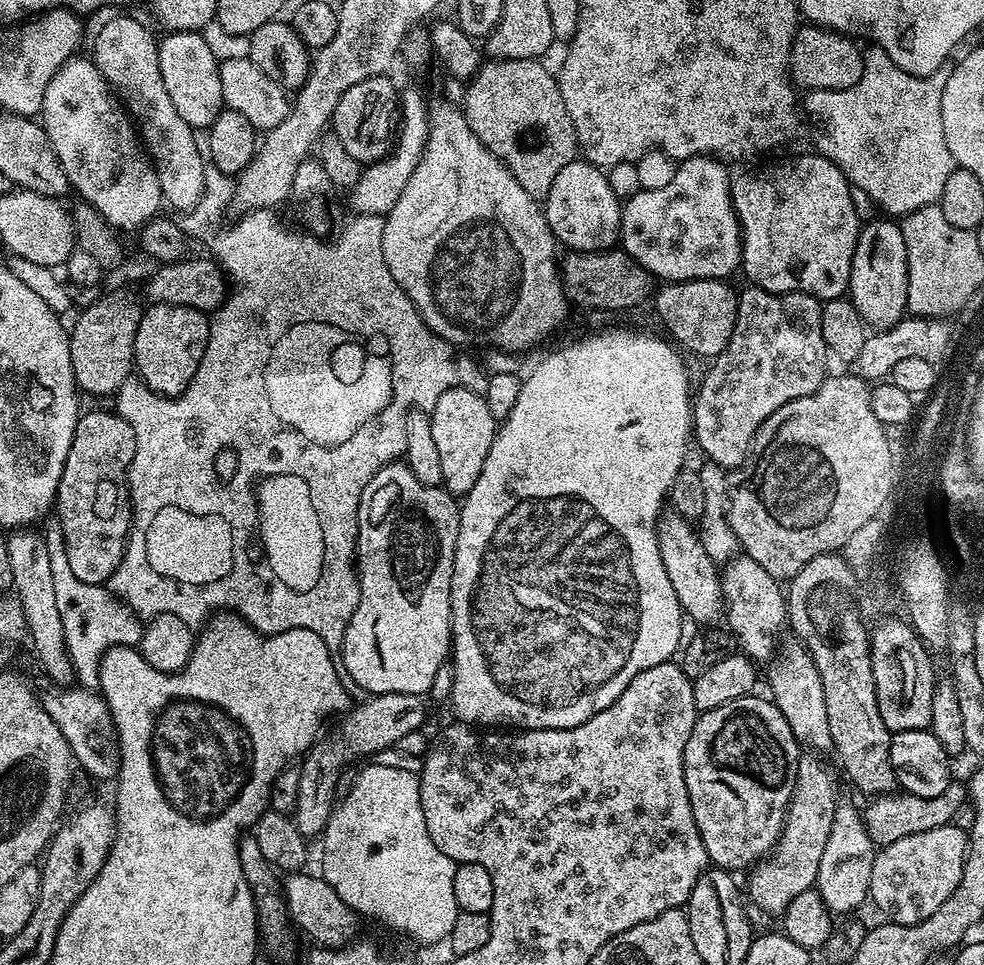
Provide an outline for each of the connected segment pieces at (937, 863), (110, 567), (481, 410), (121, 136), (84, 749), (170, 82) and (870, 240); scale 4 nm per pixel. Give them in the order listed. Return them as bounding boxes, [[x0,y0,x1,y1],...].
[[868,823,968,924],[54,410,132,585],[430,388,498,498],[42,58,162,234],[42,686,118,779],[158,32,226,130],[848,218,908,330]]

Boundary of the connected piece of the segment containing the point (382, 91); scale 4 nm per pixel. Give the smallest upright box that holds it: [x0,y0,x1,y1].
[330,75,402,166]

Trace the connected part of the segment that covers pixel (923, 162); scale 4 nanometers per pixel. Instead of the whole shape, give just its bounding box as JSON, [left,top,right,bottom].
[806,46,958,218]

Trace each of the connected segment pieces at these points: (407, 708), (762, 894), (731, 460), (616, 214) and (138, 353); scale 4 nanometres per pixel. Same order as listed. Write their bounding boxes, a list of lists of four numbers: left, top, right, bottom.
[[294,692,428,838],[746,758,838,913],[693,286,830,470],[542,158,622,252],[134,304,209,398]]

